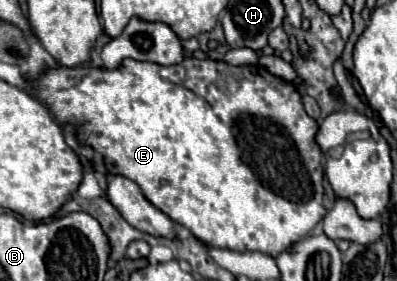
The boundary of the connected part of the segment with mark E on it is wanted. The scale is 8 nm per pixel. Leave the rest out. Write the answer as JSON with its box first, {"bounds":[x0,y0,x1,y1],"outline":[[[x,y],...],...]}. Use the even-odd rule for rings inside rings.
{"bounds":[36,56,324,258],"outline":[[[194,56],[184,58],[180,64],[174,66],[160,66],[152,62],[136,62],[136,60],[124,60],[124,64],[118,70],[98,70],[92,66],[76,66],[76,68],[56,68],[48,70],[36,88],[38,98],[42,98],[48,108],[54,112],[54,116],[64,124],[70,122],[76,126],[76,136],[80,144],[92,146],[118,174],[138,182],[146,198],[158,206],[166,216],[170,216],[174,222],[186,226],[200,242],[216,248],[228,248],[234,252],[262,252],[272,258],[294,246],[298,240],[302,240],[306,234],[314,230],[314,226],[324,218],[324,168],[322,168],[322,150],[314,142],[314,134],[318,132],[318,122],[312,120],[306,110],[302,114],[302,100],[292,82],[286,82],[274,74],[270,74],[266,68],[260,66],[232,66],[226,62],[214,62],[214,60],[198,60]]]}

